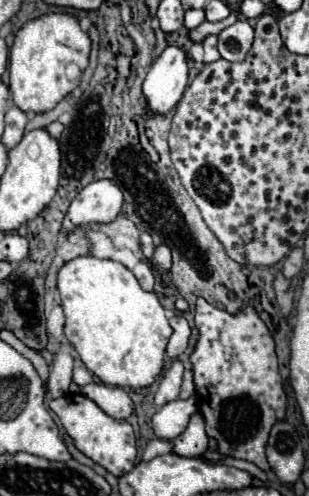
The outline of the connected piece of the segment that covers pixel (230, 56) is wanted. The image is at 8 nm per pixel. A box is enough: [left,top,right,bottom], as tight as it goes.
[218,20,254,62]

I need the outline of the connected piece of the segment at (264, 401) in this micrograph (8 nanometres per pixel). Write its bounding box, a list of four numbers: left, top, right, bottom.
[190,300,286,472]

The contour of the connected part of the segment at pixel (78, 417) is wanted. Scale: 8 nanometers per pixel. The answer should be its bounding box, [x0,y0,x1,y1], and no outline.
[48,394,136,476]

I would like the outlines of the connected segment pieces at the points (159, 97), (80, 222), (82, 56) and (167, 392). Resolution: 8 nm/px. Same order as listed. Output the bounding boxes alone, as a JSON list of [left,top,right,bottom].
[[142,46,188,114],[62,180,122,234],[10,14,90,112],[154,360,184,406]]

